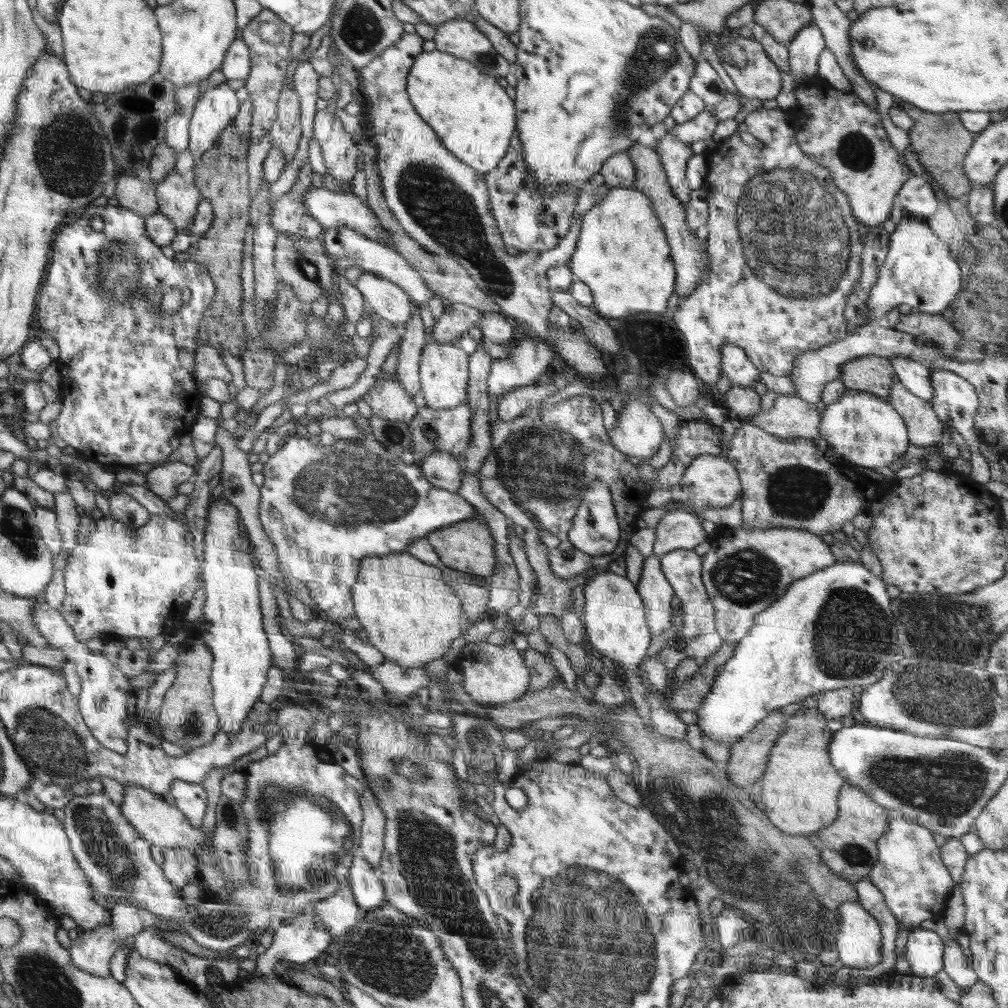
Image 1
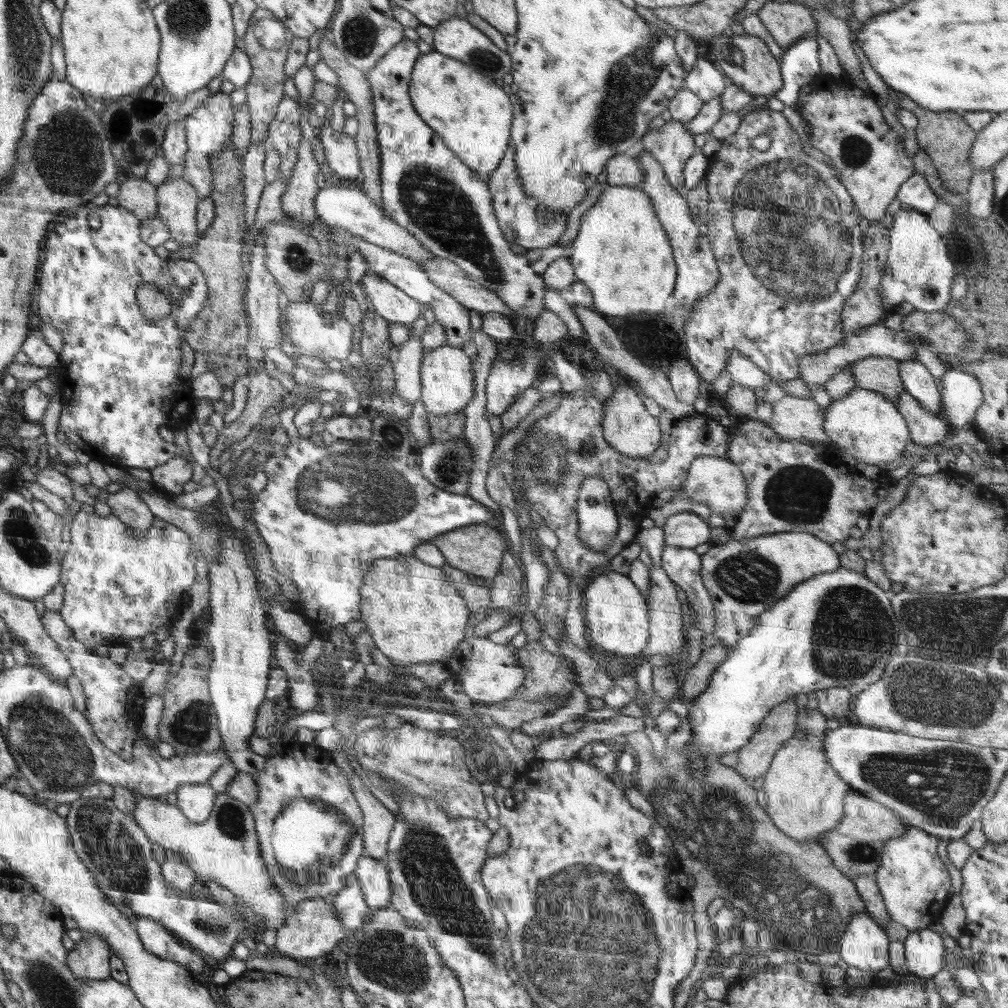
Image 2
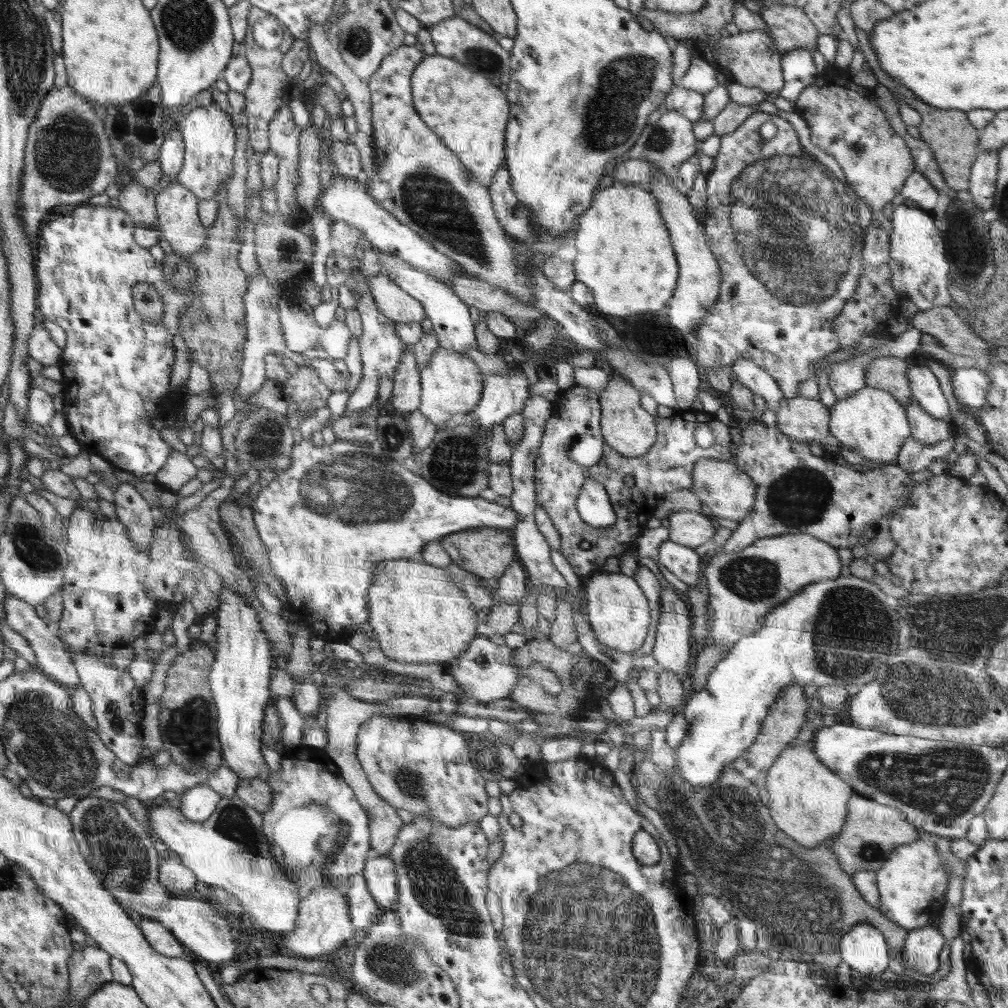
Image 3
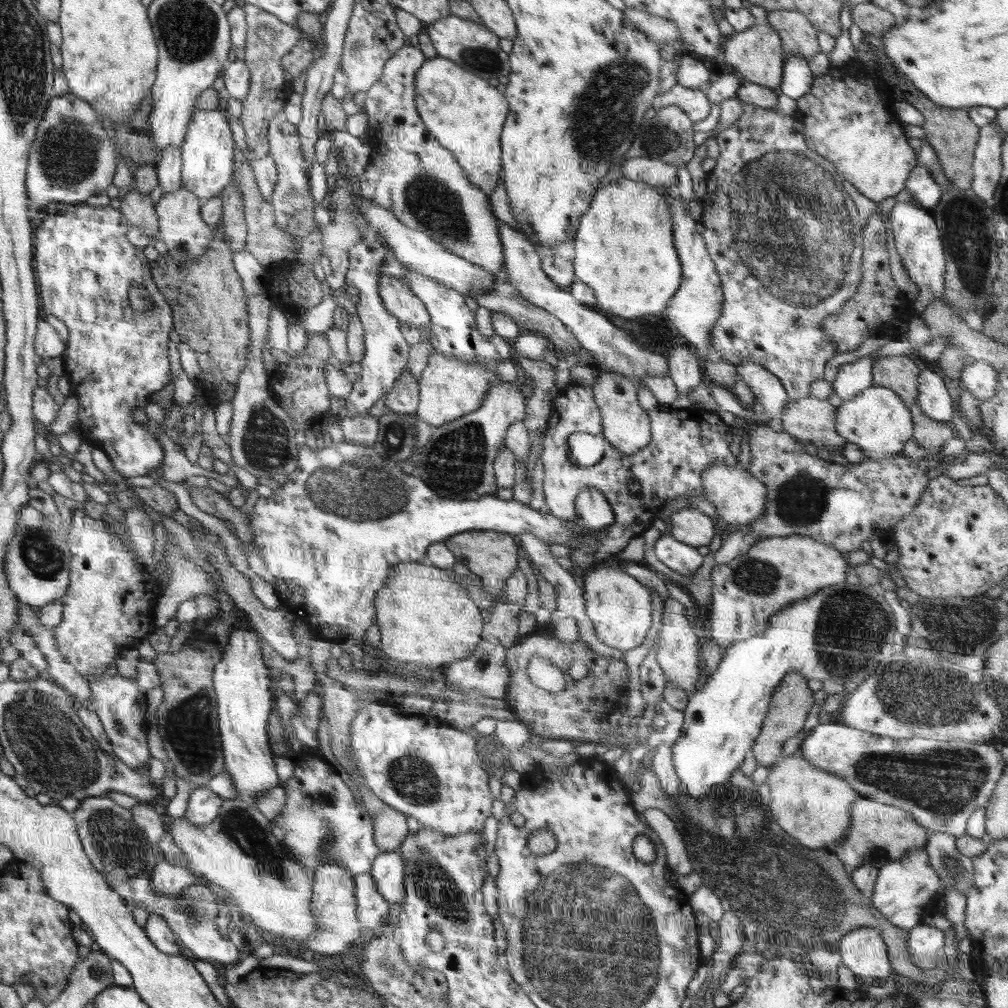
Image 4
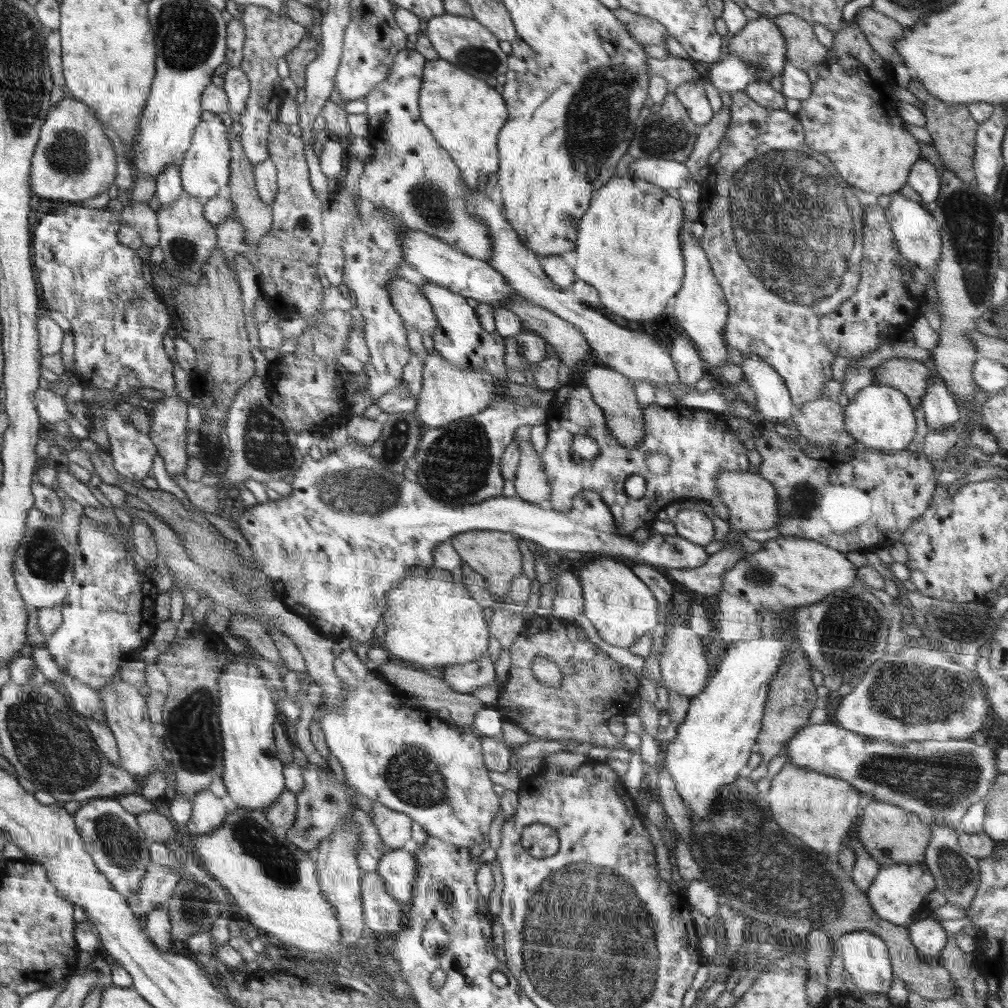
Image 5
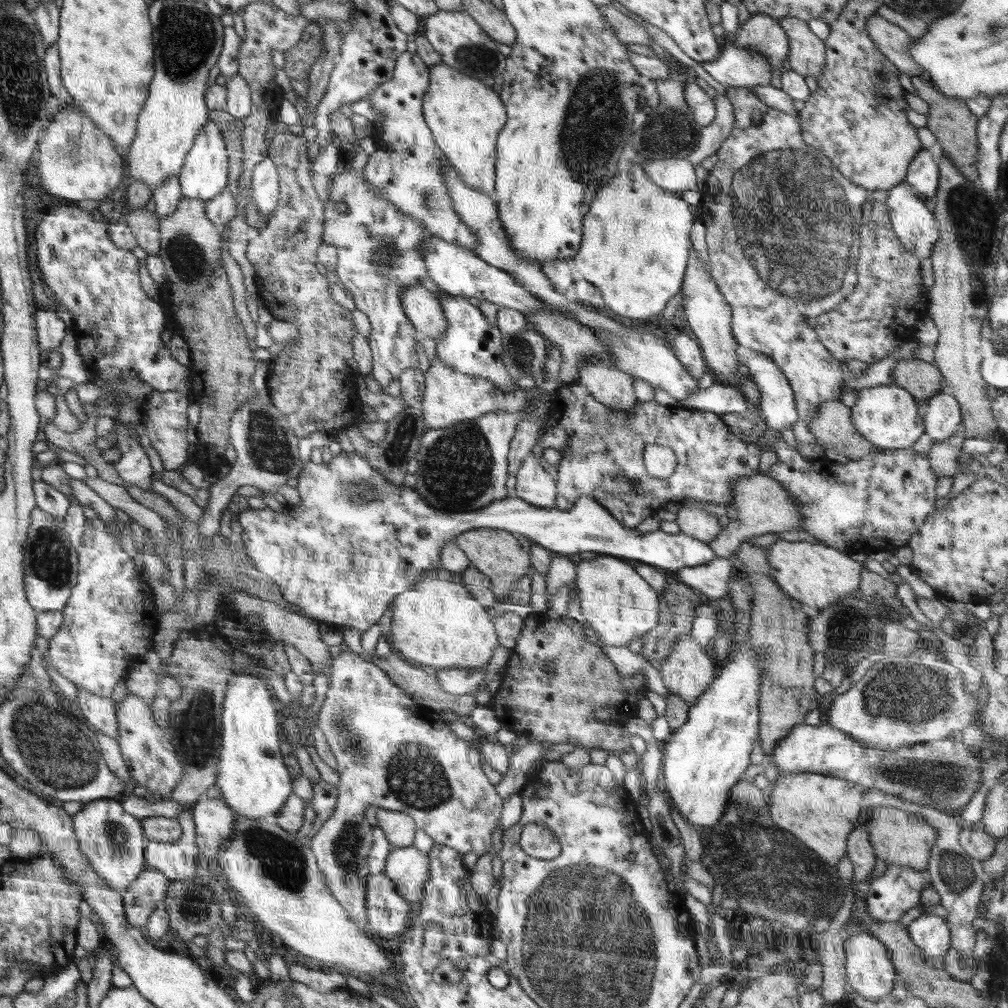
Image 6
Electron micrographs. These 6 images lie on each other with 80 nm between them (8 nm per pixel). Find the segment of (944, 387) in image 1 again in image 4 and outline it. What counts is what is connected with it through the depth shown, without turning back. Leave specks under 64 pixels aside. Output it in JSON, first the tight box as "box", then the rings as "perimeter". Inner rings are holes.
{"box":[961,359,999,401],"perimeter":[[[982,359],[975,361],[961,370],[962,386],[971,392],[976,400],[985,401],[995,394],[995,388],[999,385],[998,371]]]}

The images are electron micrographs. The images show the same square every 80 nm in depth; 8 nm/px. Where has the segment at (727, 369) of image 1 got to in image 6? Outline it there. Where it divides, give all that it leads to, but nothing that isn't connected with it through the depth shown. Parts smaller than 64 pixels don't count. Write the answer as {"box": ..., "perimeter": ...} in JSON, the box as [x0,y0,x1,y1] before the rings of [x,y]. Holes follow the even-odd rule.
{"box":[744,352,799,429],"perimeter":[[[755,352],[744,362],[749,379],[758,387],[758,408],[769,428],[790,429],[799,420],[795,407],[795,396],[789,380],[778,369],[769,356]]]}

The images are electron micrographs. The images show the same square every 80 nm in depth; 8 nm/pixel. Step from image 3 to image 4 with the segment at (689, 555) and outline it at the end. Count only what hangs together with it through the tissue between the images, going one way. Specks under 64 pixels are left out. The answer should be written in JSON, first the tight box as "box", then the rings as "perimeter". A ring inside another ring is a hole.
{"box":[654,535,704,577],"perimeter":[[[661,535],[654,544],[654,554],[668,569],[682,577],[692,576],[704,561],[697,547],[678,542],[672,535]]]}

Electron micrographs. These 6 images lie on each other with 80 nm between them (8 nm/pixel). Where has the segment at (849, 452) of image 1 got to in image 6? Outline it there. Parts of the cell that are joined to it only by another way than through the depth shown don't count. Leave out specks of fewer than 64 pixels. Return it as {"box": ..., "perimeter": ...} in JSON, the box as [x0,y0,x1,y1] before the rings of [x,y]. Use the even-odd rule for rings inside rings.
{"box":[850,384,925,450],"perimeter":[[[896,384],[870,386],[859,389],[857,401],[851,407],[850,422],[858,434],[882,450],[907,449],[925,431],[922,427],[925,419],[918,415],[918,405],[912,394]]]}

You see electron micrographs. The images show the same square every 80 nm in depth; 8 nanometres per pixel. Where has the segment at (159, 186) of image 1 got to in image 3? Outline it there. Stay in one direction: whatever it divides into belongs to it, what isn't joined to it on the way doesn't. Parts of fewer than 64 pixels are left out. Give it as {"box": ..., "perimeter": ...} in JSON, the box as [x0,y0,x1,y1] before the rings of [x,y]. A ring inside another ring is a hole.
{"box":[155,180,210,256],"perimeter":[[[177,180],[171,182],[155,196],[157,220],[162,230],[162,238],[171,244],[173,252],[179,256],[198,252],[210,237],[209,228],[204,227],[199,218],[200,201],[191,190],[188,190],[188,187]]]}

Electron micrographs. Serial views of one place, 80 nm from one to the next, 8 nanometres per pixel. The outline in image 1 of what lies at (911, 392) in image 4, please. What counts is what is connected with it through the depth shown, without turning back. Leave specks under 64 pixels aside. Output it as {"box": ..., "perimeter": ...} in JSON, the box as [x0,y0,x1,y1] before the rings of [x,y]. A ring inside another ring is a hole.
{"box":[839,356,895,399],"perimeter":[[[864,356],[846,362],[839,369],[846,390],[863,390],[870,394],[888,399],[895,370],[891,360],[878,356]]]}

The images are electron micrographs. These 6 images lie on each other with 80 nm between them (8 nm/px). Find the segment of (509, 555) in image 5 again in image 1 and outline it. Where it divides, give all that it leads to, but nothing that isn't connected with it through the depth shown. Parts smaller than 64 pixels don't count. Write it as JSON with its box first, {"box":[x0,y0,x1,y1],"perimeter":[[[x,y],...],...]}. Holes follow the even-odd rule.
{"box":[425,516,496,577],"perimeter":[[[476,516],[467,521],[447,526],[447,528],[435,530],[425,538],[440,557],[442,567],[455,569],[481,577],[491,577],[494,574],[496,558],[494,556],[494,539],[486,524],[482,524],[482,518]]]}

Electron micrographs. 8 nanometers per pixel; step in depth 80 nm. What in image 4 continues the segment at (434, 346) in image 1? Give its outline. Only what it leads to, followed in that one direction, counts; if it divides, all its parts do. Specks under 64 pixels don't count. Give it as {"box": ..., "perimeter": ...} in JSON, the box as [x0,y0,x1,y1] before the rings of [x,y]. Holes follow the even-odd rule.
{"box":[416,352,500,427],"perimeter":[[[432,352],[428,357],[427,369],[423,371],[419,380],[419,405],[416,414],[424,422],[435,427],[474,413],[483,404],[487,390],[491,388],[491,382],[500,379],[478,362],[466,363],[448,357]]]}

